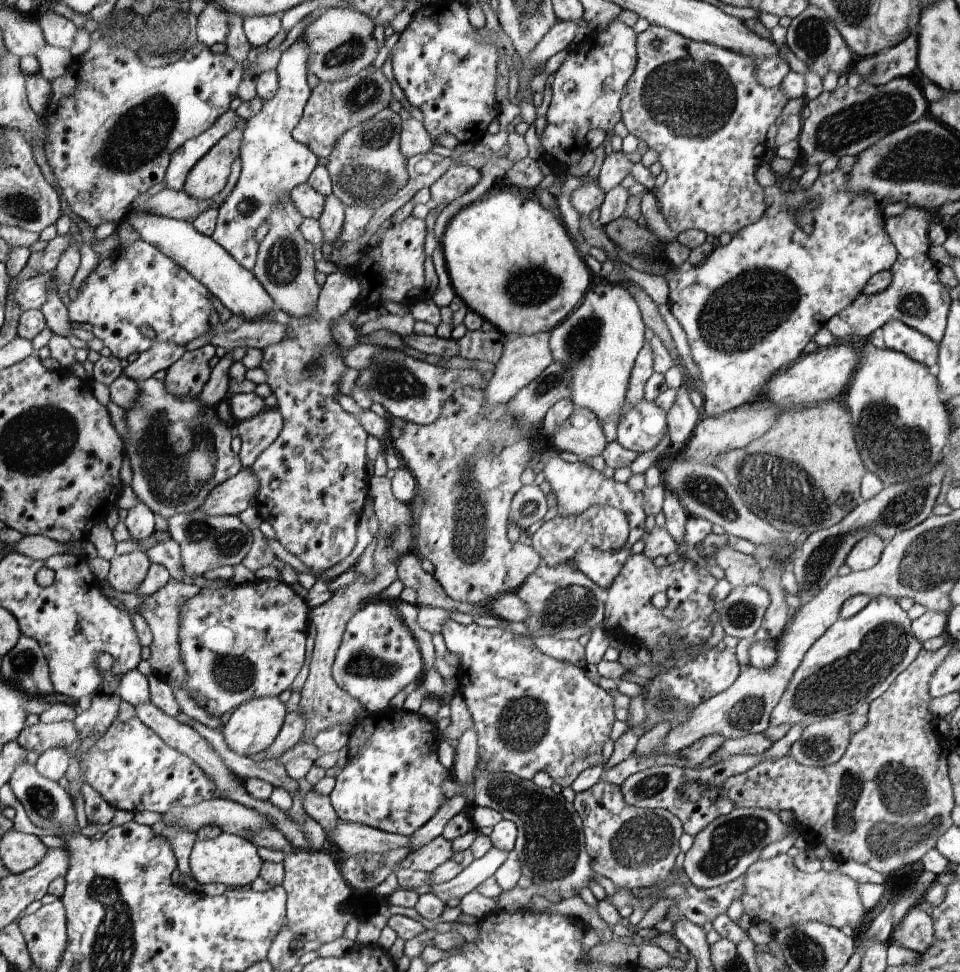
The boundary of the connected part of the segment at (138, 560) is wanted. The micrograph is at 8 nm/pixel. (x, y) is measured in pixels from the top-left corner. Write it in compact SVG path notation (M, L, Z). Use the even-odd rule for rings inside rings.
M136 550L115 556L109 564L110 571L106 580L112 590L132 593L147 578L152 563L146 550Z

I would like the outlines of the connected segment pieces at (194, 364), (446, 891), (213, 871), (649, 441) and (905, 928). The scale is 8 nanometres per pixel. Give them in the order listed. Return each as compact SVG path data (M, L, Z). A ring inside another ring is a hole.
M209 343L199 350L185 352L166 372L163 382L168 392L182 399L200 395L211 378L210 360L215 357L216 349Z
M492 846L491 850L480 859L475 859L453 880L433 888L433 894L442 901L462 899L486 879L493 876L502 864L511 857L512 852L502 851Z
M221 833L212 839L198 840L189 857L191 876L201 887L213 887L216 883L230 889L239 889L251 884L262 871L263 861L257 847L250 841L231 833Z
M644 399L628 410L617 427L616 441L634 453L652 451L668 430L667 413Z
M917 906L912 907L896 926L891 934L890 942L900 942L903 948L913 950L922 955L934 943L935 931L930 914L922 912Z

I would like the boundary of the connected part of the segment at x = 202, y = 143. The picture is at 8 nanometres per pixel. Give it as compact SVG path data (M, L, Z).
M228 112L219 121L212 124L203 135L188 140L171 157L167 167L167 173L163 182L166 189L182 191L190 170L221 140L229 131L235 127L242 130L246 120L238 117L236 112Z

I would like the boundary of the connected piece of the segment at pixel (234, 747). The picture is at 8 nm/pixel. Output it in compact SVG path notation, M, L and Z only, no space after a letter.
M276 696L251 699L246 704L236 708L222 734L228 747L234 753L244 757L251 757L252 754L258 754L275 743L279 733L283 731L287 715L286 704Z

